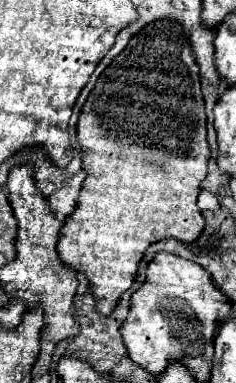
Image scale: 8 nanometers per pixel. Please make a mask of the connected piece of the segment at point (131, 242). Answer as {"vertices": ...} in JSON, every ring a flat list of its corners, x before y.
{"vertices":[[157,20,157,22,149,24,147,28,143,28,135,38,131,38,129,46,111,62,111,66,105,68,105,72,99,76,95,88,91,90,91,94,81,110,81,116,79,116,77,140,79,140,79,150,83,154,81,160,83,160,83,170,85,170,87,178,83,180,73,214,65,220,65,224,61,228,61,240,57,244,57,252,63,258,63,264,85,274,87,282,91,284,91,294,95,298,95,310,103,316,109,316,115,310,115,304,121,300,121,294,125,290,129,290,131,284,135,282,139,262,143,260,145,250,153,242,159,242,165,238,175,238,179,242,191,244,203,232,203,216,197,208,197,196,199,196,199,186,201,186,203,178,207,176,207,160,209,160,209,144,207,144,207,132,205,132,205,104,203,104,201,84,199,84,199,66,195,64,191,46,187,42,187,36,183,36,183,28,179,24,169,22,169,20]]}

